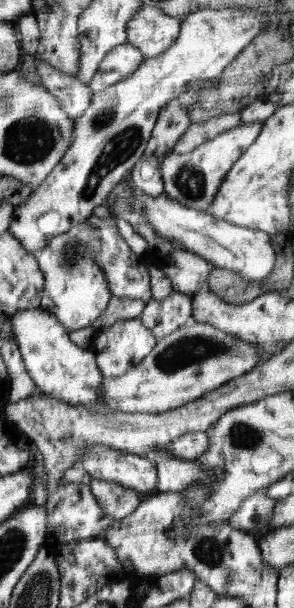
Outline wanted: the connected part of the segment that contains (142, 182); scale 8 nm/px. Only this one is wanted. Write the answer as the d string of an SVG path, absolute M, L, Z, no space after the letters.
M142 157L133 167L131 181L136 190L149 197L159 197L165 194L164 179L161 176L160 157Z

